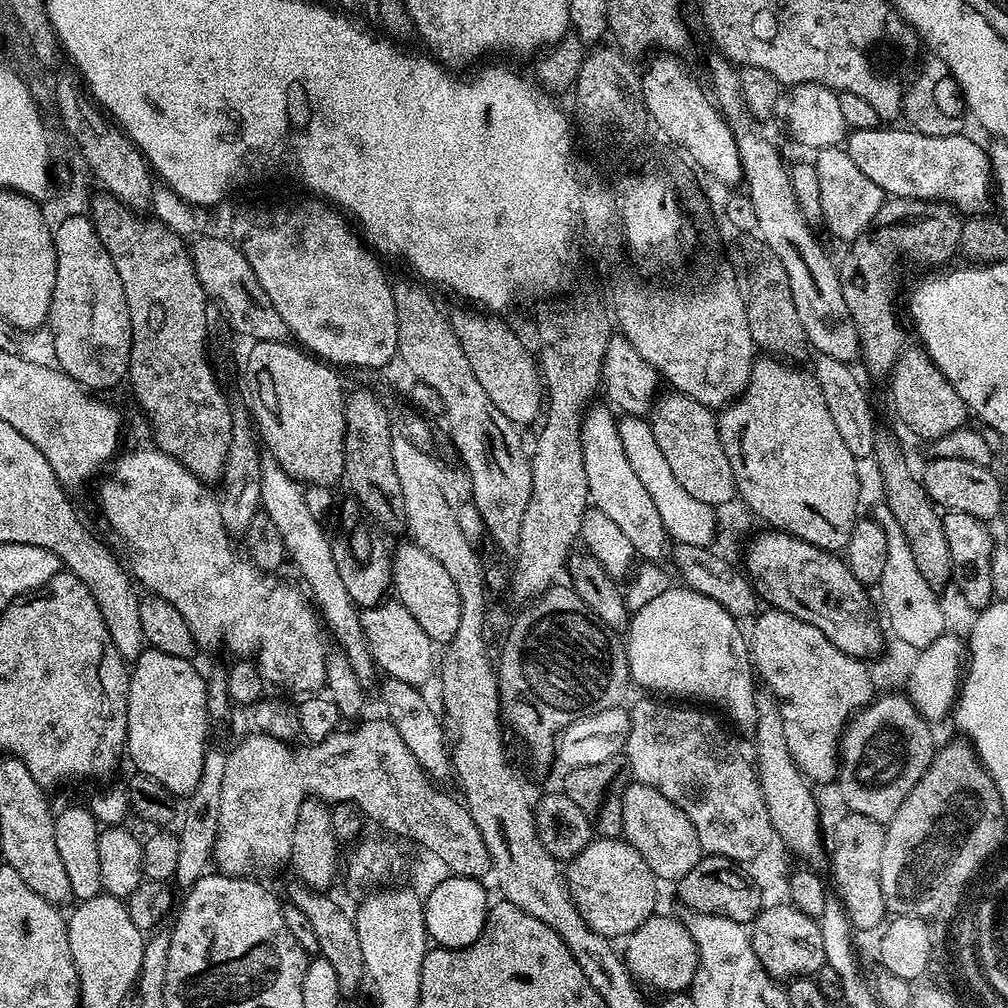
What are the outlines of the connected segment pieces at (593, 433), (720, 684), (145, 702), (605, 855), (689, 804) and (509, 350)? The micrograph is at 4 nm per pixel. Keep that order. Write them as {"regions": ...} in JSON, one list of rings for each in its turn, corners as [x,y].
{"regions":[[[[605,405],[597,406],[591,407],[585,413],[580,431],[589,501],[621,527],[641,559],[648,562],[663,561],[662,558],[670,552],[670,537],[665,530],[665,524],[654,500],[639,481],[638,474],[630,467],[621,436],[618,434],[617,419],[612,416],[613,411]]],[[[670,586],[662,594],[658,594],[658,598],[654,598],[650,602],[646,602],[646,606],[635,609],[631,613],[630,619],[628,621],[628,626],[626,629],[626,635],[628,635],[628,640],[626,639],[626,651],[628,654],[628,675],[630,677],[631,683],[633,685],[641,684],[644,688],[649,688],[649,693],[660,694],[656,692],[665,692],[665,697],[668,698],[680,698],[676,696],[689,696],[689,701],[700,702],[696,700],[705,700],[708,705],[713,709],[721,708],[742,731],[746,734],[751,733],[756,726],[756,719],[758,718],[758,712],[755,709],[755,698],[758,693],[758,684],[754,679],[754,665],[750,659],[750,644],[744,636],[740,633],[741,625],[737,620],[732,617],[726,610],[722,610],[722,606],[718,602],[714,602],[714,598],[706,598],[702,594],[692,591],[691,588],[685,588],[683,586]]],[[[145,647],[144,652],[131,665],[130,675],[128,678],[128,739],[126,741],[127,759],[132,759],[136,763],[135,771],[141,776],[148,776],[154,782],[158,782],[166,791],[172,793],[176,798],[188,798],[198,786],[198,780],[202,778],[203,758],[206,751],[208,740],[208,726],[210,727],[210,719],[207,714],[207,686],[205,677],[200,677],[200,672],[195,668],[192,660],[183,660],[182,658],[174,658],[174,654],[162,654],[162,650],[157,648]]],[[[596,838],[567,861],[566,883],[582,918],[599,936],[627,938],[657,911],[657,876],[646,866],[646,858],[623,838]]],[[[648,699],[652,700],[640,700],[630,708],[630,730],[622,753],[627,771],[629,768],[637,781],[664,795],[674,802],[674,806],[678,806],[678,810],[682,810],[682,814],[686,814],[686,818],[690,818],[698,834],[701,853],[721,856],[733,862],[749,862],[761,853],[773,834],[757,769],[750,763],[748,756],[747,760],[742,753],[732,749],[723,726],[711,716],[711,711],[699,712],[696,706],[679,708],[676,702],[659,704],[656,701],[659,699]]],[[[460,312],[456,317],[453,315],[450,325],[456,332],[462,350],[466,350],[466,358],[470,358],[470,366],[482,390],[486,390],[486,398],[490,398],[490,402],[494,402],[494,406],[498,406],[498,410],[502,410],[512,424],[535,425],[541,419],[546,404],[537,357],[515,337],[508,322],[492,314],[476,312]]]]}

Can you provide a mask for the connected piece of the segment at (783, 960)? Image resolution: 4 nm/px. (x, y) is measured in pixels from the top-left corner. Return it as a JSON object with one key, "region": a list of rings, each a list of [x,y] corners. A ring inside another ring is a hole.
{"region":[[[791,903],[765,907],[750,925],[754,954],[777,981],[787,982],[798,976],[812,976],[825,967],[822,930],[813,917],[802,914]]]}

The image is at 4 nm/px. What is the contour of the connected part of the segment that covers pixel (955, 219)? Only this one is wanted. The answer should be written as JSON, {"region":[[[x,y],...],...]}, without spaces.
{"region":[[[903,197],[886,198],[876,215],[877,227],[885,226],[884,242],[871,238],[871,233],[856,236],[849,243],[846,256],[840,261],[837,276],[842,286],[842,298],[849,307],[850,316],[858,332],[861,363],[874,378],[884,379],[891,373],[898,356],[905,347],[906,334],[898,322],[894,296],[886,285],[892,270],[890,247],[902,252],[912,260],[922,260],[926,264],[940,264],[957,255],[961,240],[963,219],[951,204],[944,201],[929,201],[916,212],[916,217],[896,226],[890,225],[892,218],[902,218],[909,203]]]}

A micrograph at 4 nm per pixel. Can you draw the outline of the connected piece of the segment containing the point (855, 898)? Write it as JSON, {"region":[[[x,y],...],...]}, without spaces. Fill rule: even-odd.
{"region":[[[848,812],[836,824],[832,832],[832,874],[836,878],[839,889],[838,896],[847,909],[848,919],[855,928],[879,929],[885,923],[888,907],[882,894],[882,846],[884,845],[885,825],[879,824],[874,818],[866,818],[866,814]]]}

